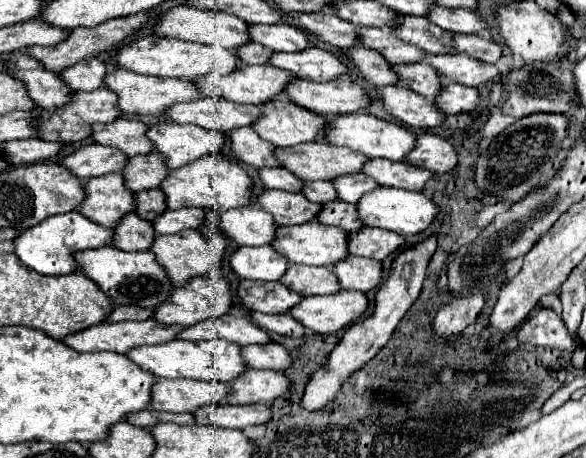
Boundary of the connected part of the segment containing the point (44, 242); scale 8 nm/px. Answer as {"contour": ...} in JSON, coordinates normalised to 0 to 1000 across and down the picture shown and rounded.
{"contour":[[[116,463],[116,467],[96,467],[82,480],[41,502],[27,524],[27,559],[55,590],[68,598],[123,598],[133,594],[133,576],[126,568],[126,555],[150,541],[174,541],[191,533],[195,502],[177,498],[150,476],[143,476],[137,463]]]}

